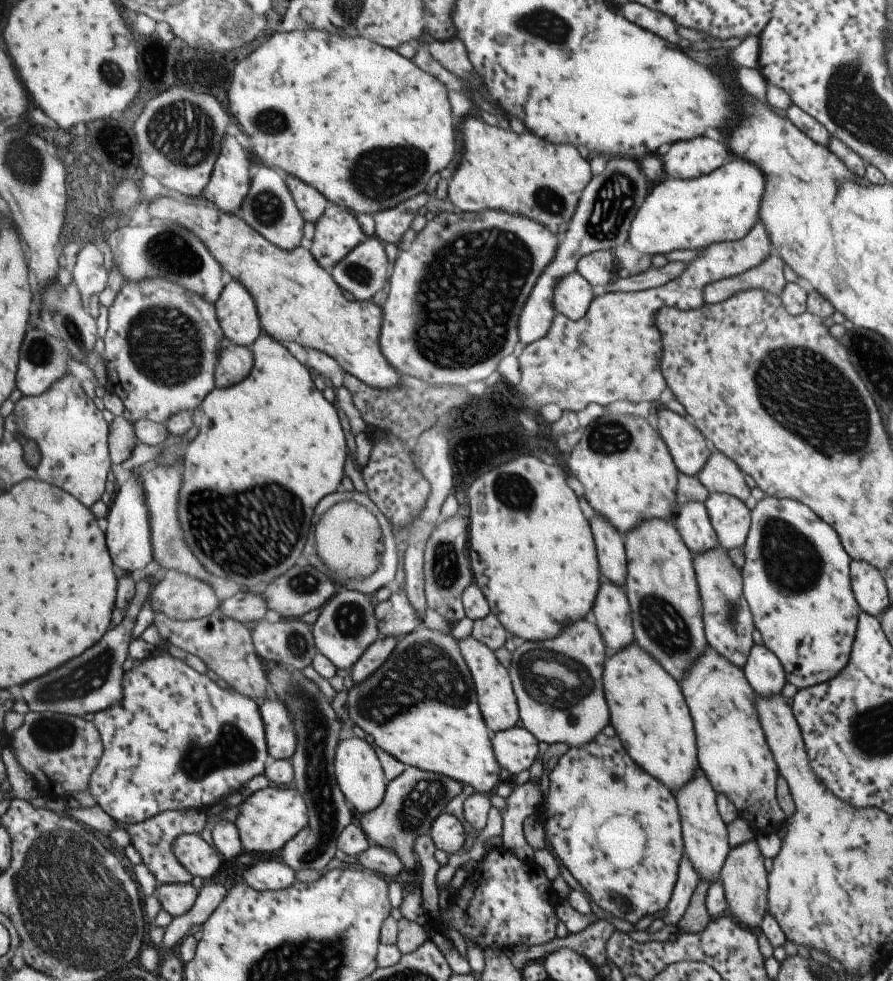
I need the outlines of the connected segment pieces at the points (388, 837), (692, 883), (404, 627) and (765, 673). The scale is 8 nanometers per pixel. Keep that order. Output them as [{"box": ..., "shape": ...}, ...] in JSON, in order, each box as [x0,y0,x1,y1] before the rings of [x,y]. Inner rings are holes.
[{"box":[360,767,463,869],"shape":[[[407,767],[405,772],[391,781],[386,797],[375,810],[361,816],[360,824],[373,844],[390,848],[399,854],[407,869],[417,864],[414,849],[419,837],[429,835],[434,822],[445,813],[447,804],[463,792],[463,783],[441,773],[425,772],[419,767]]]},{"box":[663,854,700,926],"shape":[[[686,854],[679,869],[678,882],[674,893],[671,894],[670,904],[667,905],[667,913],[663,916],[664,924],[676,926],[679,918],[687,908],[693,889],[697,886],[700,878],[693,868],[691,861],[687,861]]]},{"box":[375,588,422,639],"shape":[[[404,588],[395,589],[389,600],[381,601],[377,604],[375,614],[377,615],[378,622],[381,623],[381,632],[383,637],[393,635],[400,639],[422,626],[422,619],[418,617],[418,614],[410,603]]]},{"box":[741,643,786,697],"shape":[[[752,643],[747,660],[741,669],[755,694],[764,697],[780,693],[786,682],[781,663],[763,644]]]}]

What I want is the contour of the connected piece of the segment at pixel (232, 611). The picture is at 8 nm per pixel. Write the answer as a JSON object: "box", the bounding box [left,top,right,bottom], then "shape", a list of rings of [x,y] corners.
{"box":[219,591,269,626],"shape":[[[239,591],[221,602],[222,604],[219,608],[221,612],[225,613],[225,616],[248,626],[259,622],[269,609],[266,600],[257,593],[248,594],[247,592]]]}

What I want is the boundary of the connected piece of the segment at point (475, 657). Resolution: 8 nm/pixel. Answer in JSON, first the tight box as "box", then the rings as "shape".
{"box":[458,634,518,698],"shape":[[[472,634],[458,643],[474,676],[478,698],[518,698],[510,671],[499,662],[496,651]]]}

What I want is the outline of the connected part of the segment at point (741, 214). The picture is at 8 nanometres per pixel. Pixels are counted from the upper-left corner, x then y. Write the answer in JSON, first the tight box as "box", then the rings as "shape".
{"box":[628,160,763,255],"shape":[[[729,160],[709,174],[692,179],[665,176],[647,193],[628,230],[631,250],[665,255],[671,250],[704,249],[713,243],[743,238],[758,220],[763,176],[755,166]]]}

